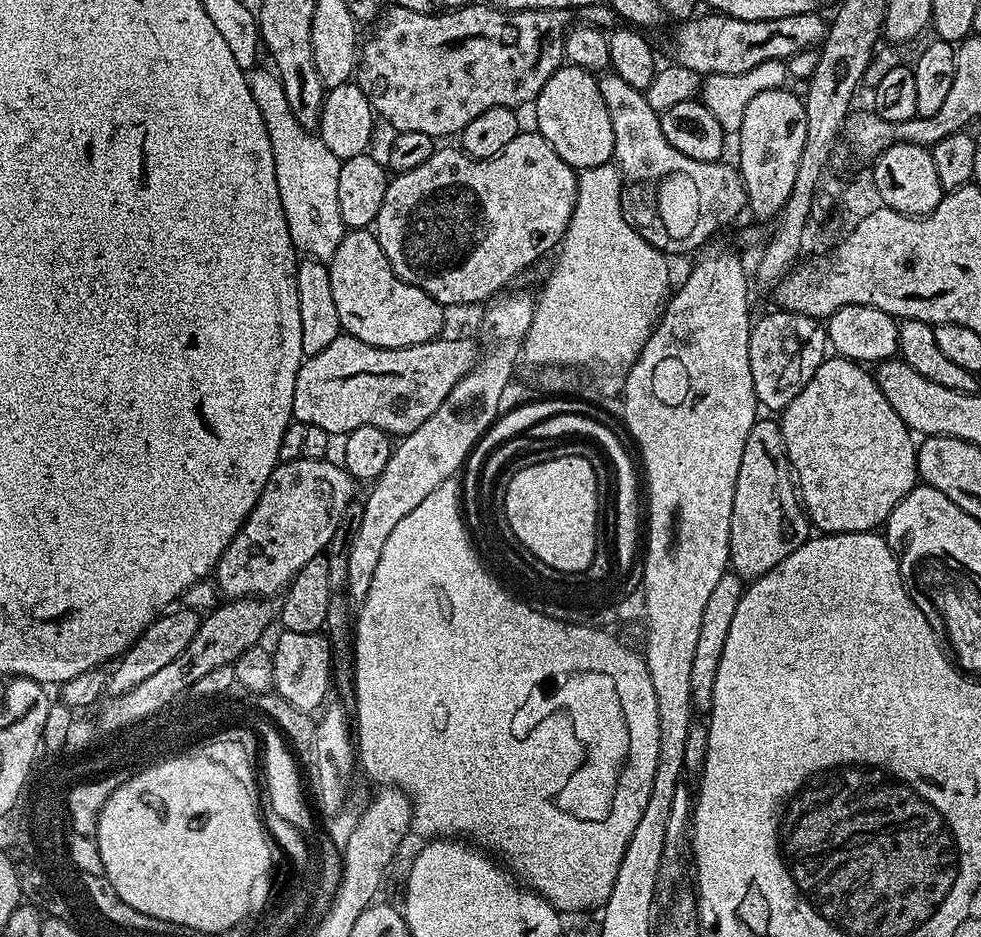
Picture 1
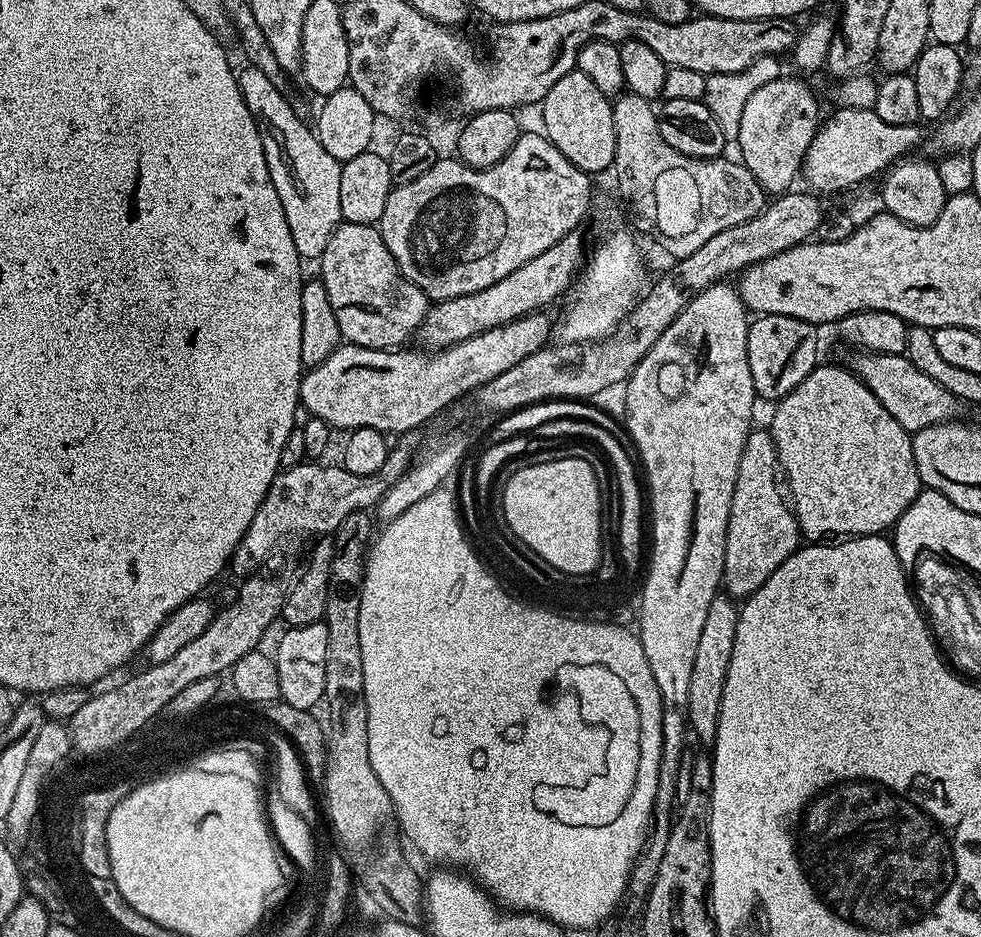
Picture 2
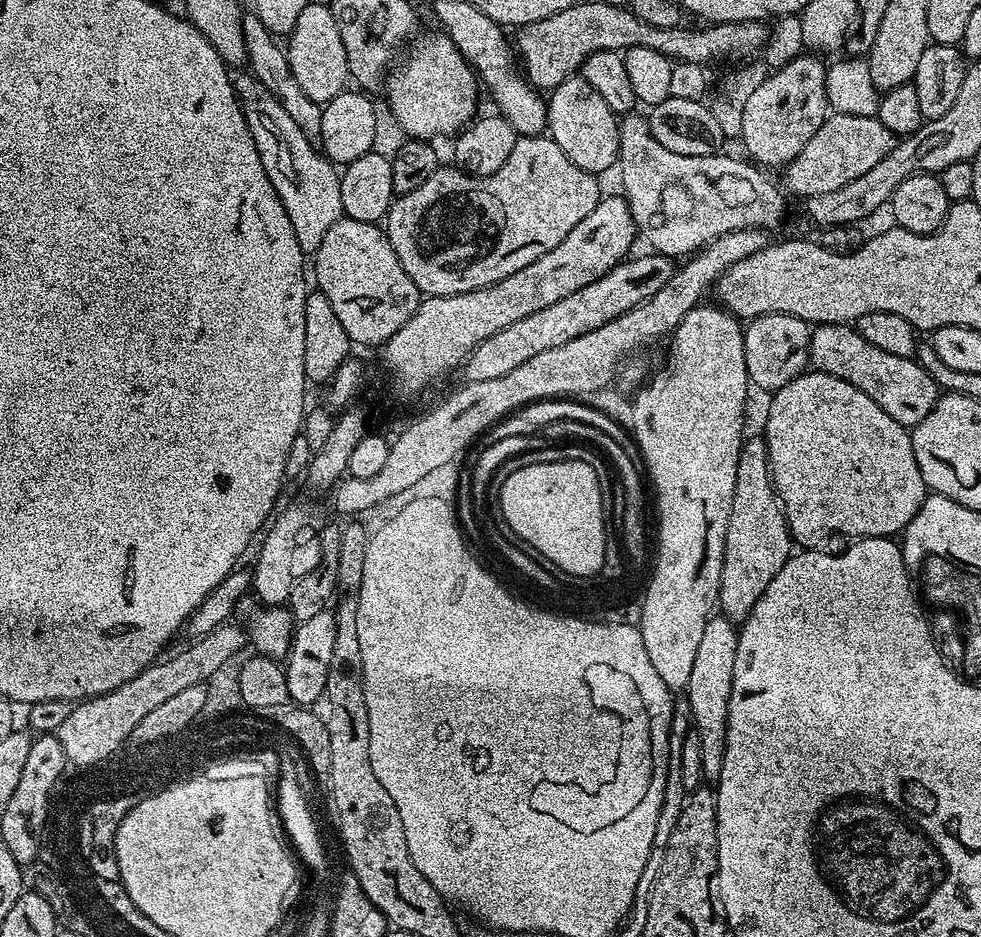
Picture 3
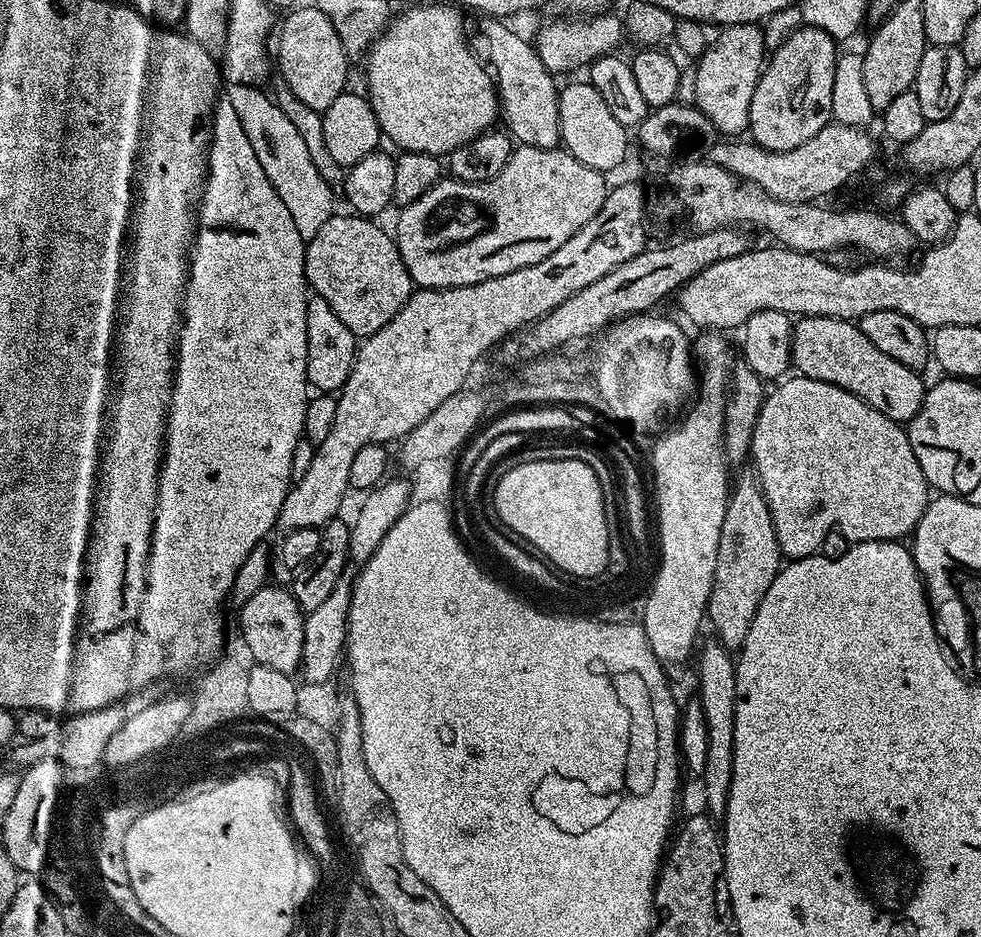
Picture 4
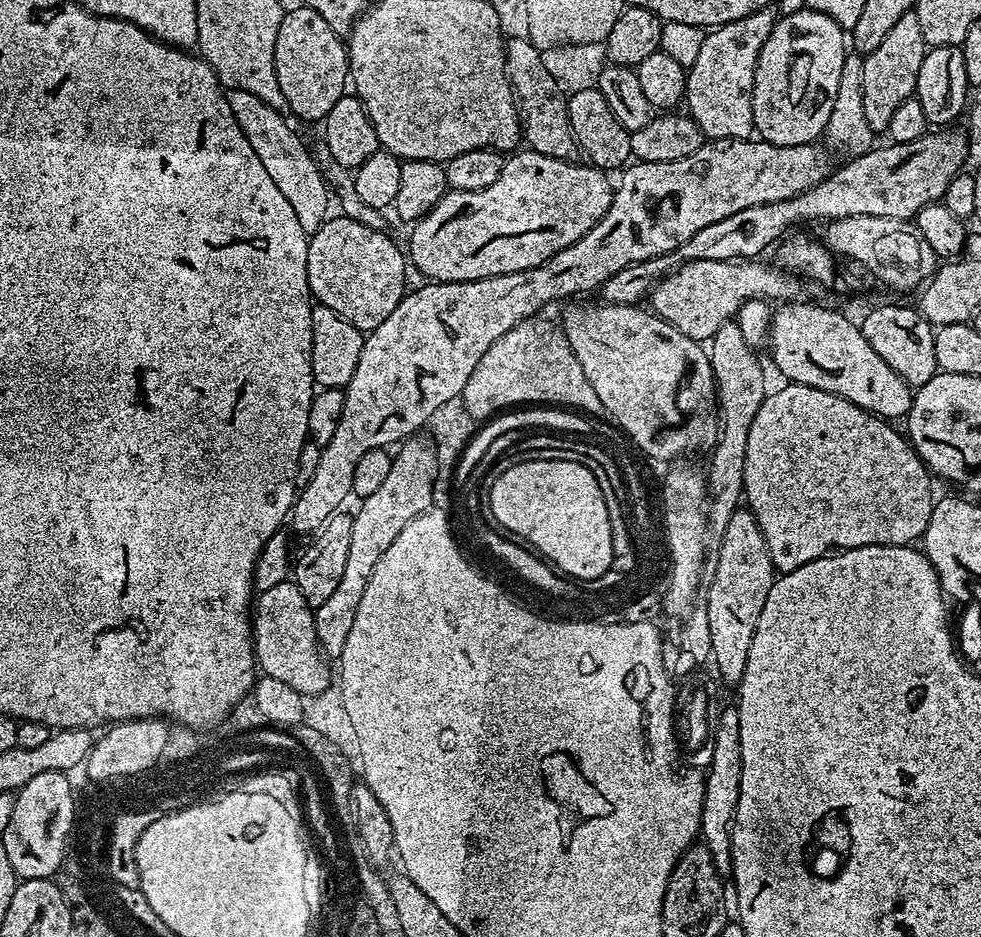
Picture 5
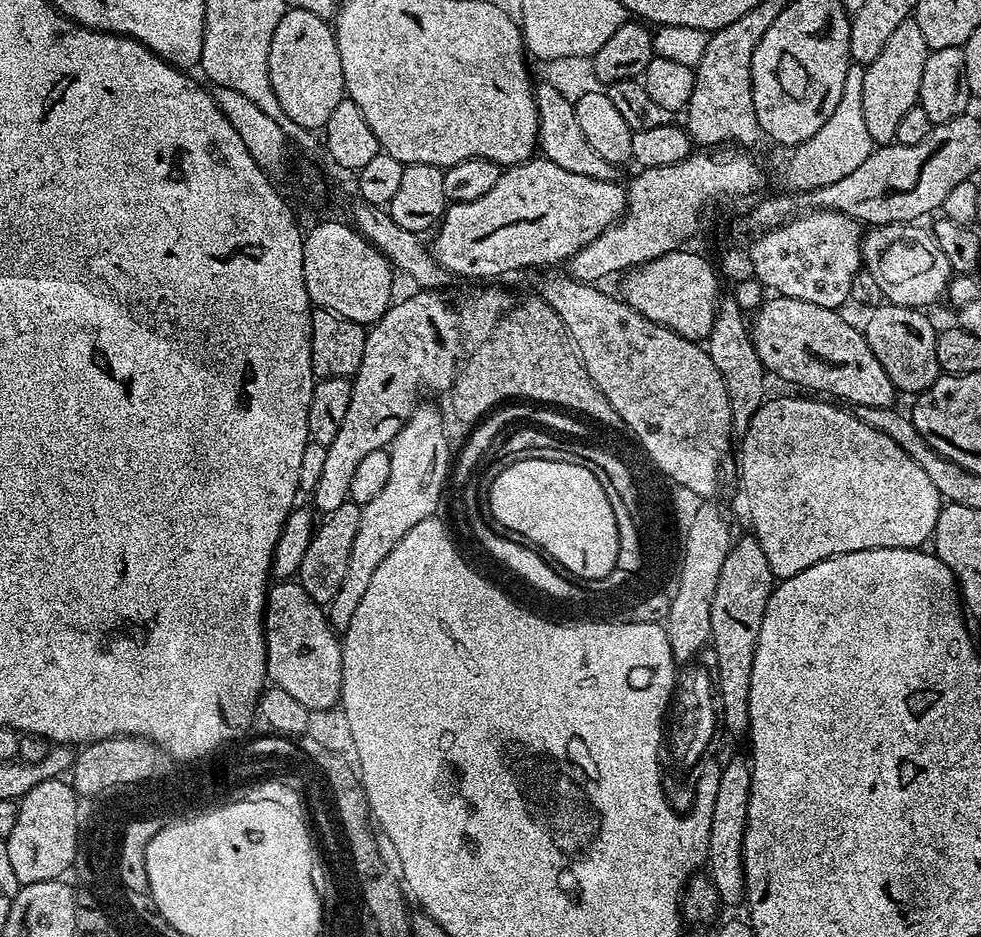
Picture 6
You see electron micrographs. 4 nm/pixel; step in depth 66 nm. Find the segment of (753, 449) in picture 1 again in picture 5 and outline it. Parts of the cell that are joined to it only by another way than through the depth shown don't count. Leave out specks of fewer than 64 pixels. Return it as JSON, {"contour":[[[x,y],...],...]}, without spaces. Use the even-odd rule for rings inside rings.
{"contour":[[[737,510],[726,525],[726,530],[718,538],[720,549],[716,552],[716,565],[712,568],[712,581],[708,584],[708,598],[703,601],[707,621],[710,624],[712,645],[711,663],[716,663],[720,676],[732,686],[739,685],[742,674],[746,674],[746,658],[750,658],[750,642],[754,642],[754,630],[758,626],[758,617],[762,614],[762,606],[766,606],[766,597],[770,594],[770,586],[776,581],[777,571],[772,565],[770,550],[766,550],[766,538],[762,538],[762,530],[754,514],[747,510]]]}

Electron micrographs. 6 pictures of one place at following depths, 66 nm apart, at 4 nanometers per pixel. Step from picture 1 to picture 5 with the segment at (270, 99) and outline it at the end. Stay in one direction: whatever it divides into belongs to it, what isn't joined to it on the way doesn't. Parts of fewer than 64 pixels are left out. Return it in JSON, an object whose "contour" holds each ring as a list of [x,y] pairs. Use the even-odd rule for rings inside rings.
{"contour":[[[227,89],[226,95],[230,102],[230,114],[234,114],[234,122],[242,126],[242,134],[246,134],[250,146],[254,146],[254,154],[258,154],[262,166],[266,166],[266,174],[270,174],[274,186],[282,190],[286,202],[290,202],[302,230],[309,234],[317,232],[330,216],[330,191],[324,183],[309,145],[304,145],[299,134],[288,125],[287,115],[274,110],[261,98],[255,97],[249,91],[238,89]]]}

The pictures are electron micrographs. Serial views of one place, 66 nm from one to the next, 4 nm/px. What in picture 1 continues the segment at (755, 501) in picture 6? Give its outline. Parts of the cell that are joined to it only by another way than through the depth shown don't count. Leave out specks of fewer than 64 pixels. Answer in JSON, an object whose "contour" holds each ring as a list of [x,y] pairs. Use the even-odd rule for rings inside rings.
{"contour":[[[835,354],[824,359],[798,396],[783,408],[779,422],[782,438],[786,438],[786,454],[788,463],[792,465],[794,483],[798,489],[800,503],[804,505],[804,511],[808,513],[811,527],[821,533],[871,532],[879,529],[887,521],[894,506],[898,506],[898,502],[902,502],[902,498],[906,498],[906,494],[910,494],[910,490],[917,487],[916,449],[918,444],[914,439],[914,433],[906,426],[906,422],[902,422],[902,418],[898,418],[898,414],[894,414],[894,406],[890,406],[890,402],[886,402],[886,394],[882,394],[882,390],[876,384],[875,375],[865,365],[855,360],[847,360],[846,357]]]}

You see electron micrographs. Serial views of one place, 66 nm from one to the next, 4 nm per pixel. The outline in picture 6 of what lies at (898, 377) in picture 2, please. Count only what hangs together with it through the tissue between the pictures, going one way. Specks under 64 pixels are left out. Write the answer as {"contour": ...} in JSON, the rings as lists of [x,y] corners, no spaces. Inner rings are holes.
{"contour":[[[773,295],[771,299],[765,299],[755,310],[750,320],[750,335],[758,358],[772,376],[774,374],[788,384],[797,384],[800,387],[797,389],[807,390],[812,394],[823,394],[848,406],[890,408],[897,403],[896,387],[892,385],[890,378],[886,378],[882,362],[874,358],[874,350],[870,350],[863,331],[857,325],[855,328],[850,321],[843,320],[840,317],[841,313],[834,308],[814,306],[814,302],[802,302],[789,296]]]}

